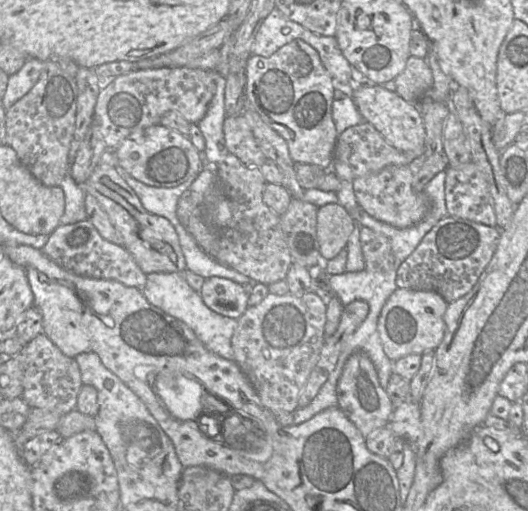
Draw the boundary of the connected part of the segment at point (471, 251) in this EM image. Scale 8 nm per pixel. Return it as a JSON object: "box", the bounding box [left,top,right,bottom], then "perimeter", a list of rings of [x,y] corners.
{"box":[397,216,501,303],"perimeter":[[[447,216],[421,240],[397,268],[398,288],[433,291],[448,303],[467,294],[477,283],[497,248],[501,230],[468,219]]]}

